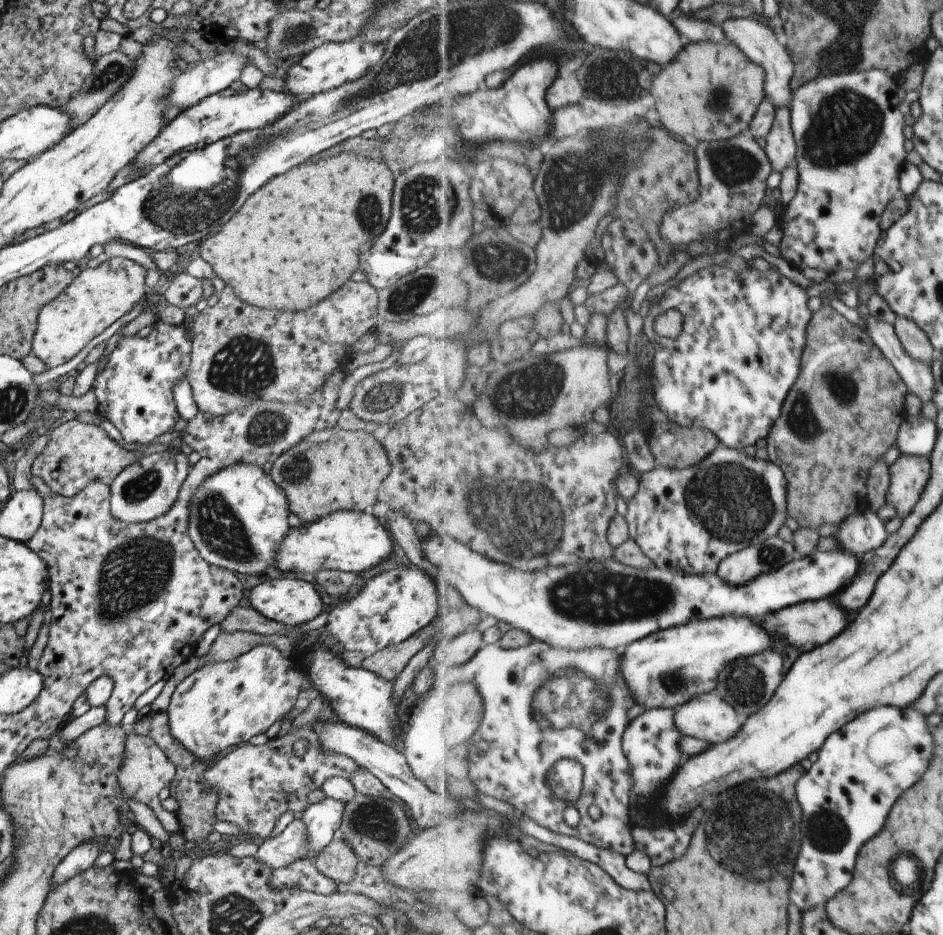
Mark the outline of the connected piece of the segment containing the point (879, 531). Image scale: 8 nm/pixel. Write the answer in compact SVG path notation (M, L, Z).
M866 511L840 525L837 536L843 550L863 558L868 552L884 546L891 535L886 530L886 522L878 514Z

